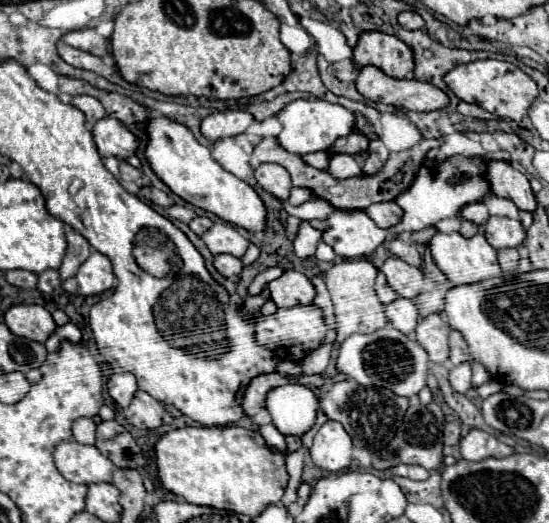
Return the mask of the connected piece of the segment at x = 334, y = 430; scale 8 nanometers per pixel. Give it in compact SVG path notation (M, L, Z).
M325 421L317 435L313 437L313 445L309 447L309 455L313 463L323 471L341 471L351 463L351 437L345 433L343 425L337 421Z

